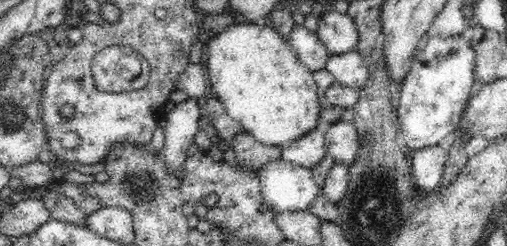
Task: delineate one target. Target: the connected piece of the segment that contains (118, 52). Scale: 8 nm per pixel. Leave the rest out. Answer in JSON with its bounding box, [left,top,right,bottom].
[91,45,149,91]

